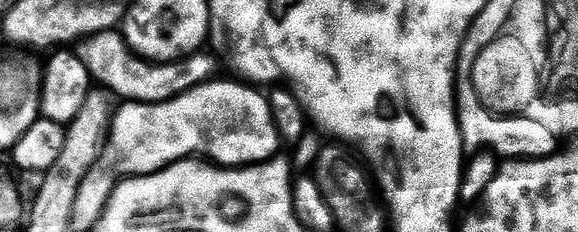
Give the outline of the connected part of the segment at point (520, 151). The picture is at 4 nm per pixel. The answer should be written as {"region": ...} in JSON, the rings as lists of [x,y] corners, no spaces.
{"region":[[[468,54],[461,55],[460,62],[456,65],[456,98],[460,118],[460,133],[464,139],[465,153],[491,153],[497,158],[543,158],[557,155],[558,139],[550,130],[546,130],[541,123],[530,122],[527,115],[485,115],[479,110],[480,105],[476,105],[471,88],[463,84],[468,79],[466,74],[471,65],[472,56]]]}

